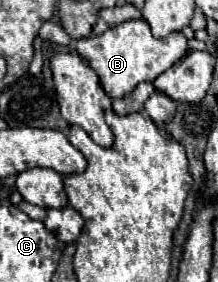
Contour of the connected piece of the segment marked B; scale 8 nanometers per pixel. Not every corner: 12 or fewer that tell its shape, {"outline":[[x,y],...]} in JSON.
{"outline":[[145,20],[69,38],[57,22],[39,38],[69,46],[109,98],[153,82],[187,54],[187,38],[153,38]]}

